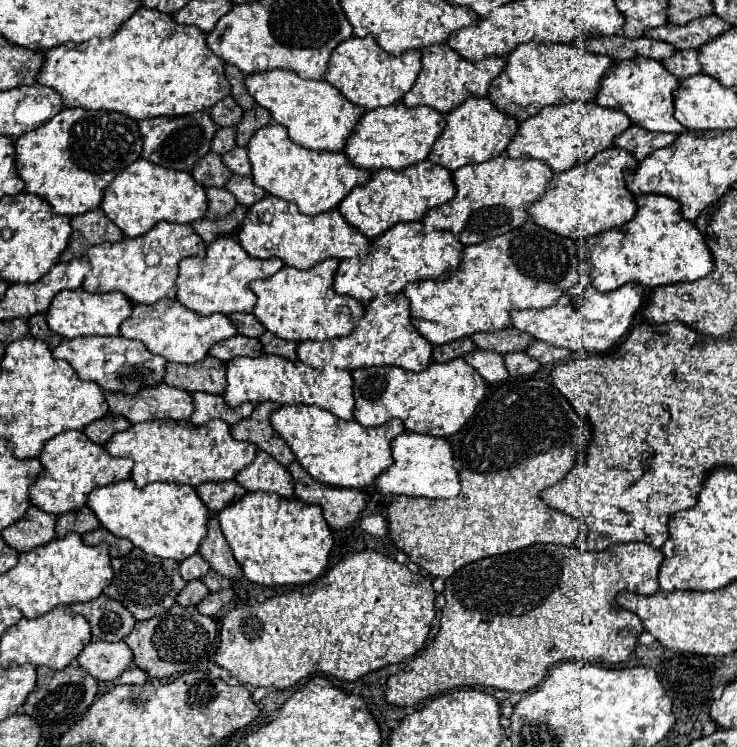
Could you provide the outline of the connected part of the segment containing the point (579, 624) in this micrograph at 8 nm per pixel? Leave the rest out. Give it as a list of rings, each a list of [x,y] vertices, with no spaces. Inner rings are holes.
[[[618,543],[598,553],[562,545],[530,545],[458,569],[454,577],[446,579],[446,605],[440,611],[442,617],[436,639],[422,653],[406,661],[396,675],[388,677],[384,699],[390,705],[408,707],[418,705],[424,697],[428,699],[442,691],[472,685],[522,693],[536,687],[548,669],[560,661],[574,659],[594,665],[626,661],[644,627],[634,613],[616,605],[616,595],[620,591],[642,595],[656,593],[660,589],[658,569],[662,557],[662,551],[648,543]]]

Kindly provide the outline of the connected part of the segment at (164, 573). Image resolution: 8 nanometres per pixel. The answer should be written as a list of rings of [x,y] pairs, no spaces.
[[[132,549],[128,555],[110,561],[114,577],[104,593],[116,601],[120,601],[138,621],[146,621],[154,615],[166,615],[166,611],[174,605],[178,591],[184,589],[186,581],[180,577],[178,563],[172,559],[160,559],[154,555],[146,555],[140,549]]]

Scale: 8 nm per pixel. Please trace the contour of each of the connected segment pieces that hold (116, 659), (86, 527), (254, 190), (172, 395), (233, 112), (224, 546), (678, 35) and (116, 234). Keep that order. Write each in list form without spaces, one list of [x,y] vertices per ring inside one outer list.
[[[94,639],[88,643],[88,647],[84,647],[84,651],[80,651],[78,663],[96,681],[114,681],[130,667],[132,651],[124,641],[106,643]]]
[[[82,507],[78,511],[68,511],[64,515],[58,515],[58,521],[56,521],[56,537],[64,537],[70,531],[82,535],[82,533],[94,531],[98,527],[100,527],[100,521],[92,513],[92,509]]]
[[[232,175],[230,181],[228,181],[228,185],[224,189],[230,191],[236,197],[236,201],[240,205],[244,205],[244,207],[254,205],[256,201],[260,201],[266,195],[266,191],[260,189],[260,187],[256,187],[250,177],[242,177],[242,175]]]
[[[160,383],[156,387],[146,387],[136,395],[120,395],[120,393],[108,393],[104,391],[106,403],[110,413],[122,415],[130,423],[142,423],[152,419],[176,419],[176,421],[188,421],[194,405],[192,395],[188,391],[170,387],[166,383]]]
[[[228,95],[224,97],[224,101],[218,101],[212,109],[210,109],[210,117],[218,127],[228,127],[228,125],[236,125],[242,117],[242,109],[238,107],[238,103]]]
[[[212,513],[210,521],[208,521],[208,535],[204,537],[204,541],[200,541],[200,549],[198,553],[210,563],[210,567],[230,579],[242,577],[242,569],[236,563],[236,559],[232,557],[230,545],[226,543],[222,531],[220,531],[220,523],[218,523],[218,515]]]
[[[702,19],[690,21],[688,25],[662,25],[656,29],[646,29],[646,37],[660,39],[672,43],[676,49],[698,49],[700,43],[706,43],[710,39],[708,31],[702,27]]]
[[[100,209],[70,217],[70,225],[72,225],[72,239],[66,251],[62,253],[60,261],[68,261],[72,257],[84,257],[92,245],[104,241],[120,241],[124,237],[124,233]]]

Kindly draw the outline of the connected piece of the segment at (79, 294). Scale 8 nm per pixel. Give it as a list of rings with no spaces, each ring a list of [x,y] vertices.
[[[74,289],[74,291],[60,291],[52,305],[46,311],[46,323],[48,327],[62,335],[62,337],[80,337],[80,335],[118,335],[120,323],[128,319],[132,313],[132,303],[122,295],[122,293],[102,293],[94,295],[84,289]]]

